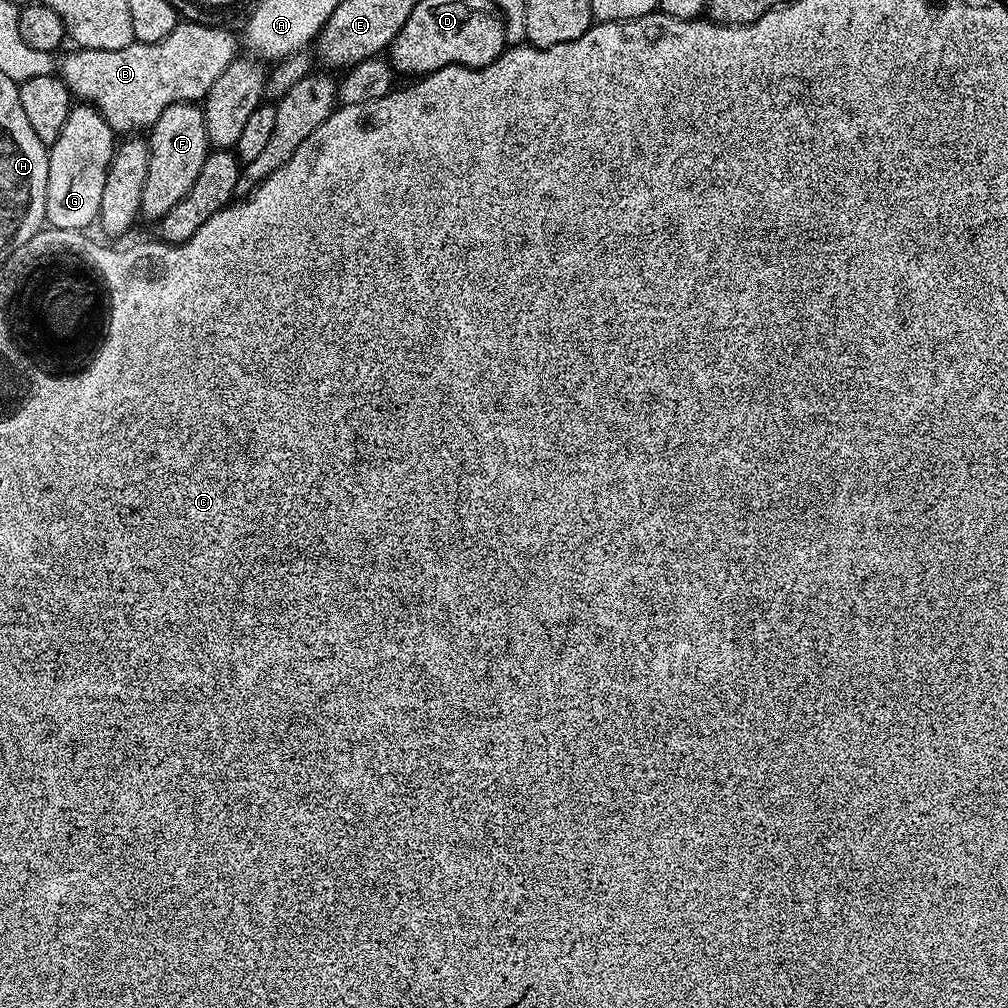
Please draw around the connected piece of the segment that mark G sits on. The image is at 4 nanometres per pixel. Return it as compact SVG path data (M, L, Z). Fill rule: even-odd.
M77 103L62 126L62 134L48 148L48 181L46 182L46 220L53 228L88 230L100 218L102 189L114 151L112 127L97 108Z

